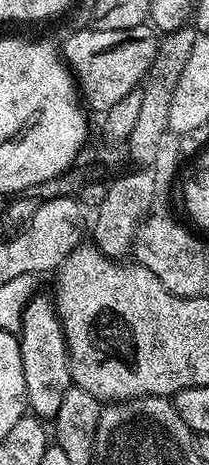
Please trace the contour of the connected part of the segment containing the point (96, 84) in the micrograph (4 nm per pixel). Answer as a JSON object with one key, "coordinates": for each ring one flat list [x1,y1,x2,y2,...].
{"coordinates":[[147,24,126,31,102,31,85,27,65,39,62,56,76,79,83,104,93,114,103,115,143,82,156,58,157,44,157,34]]}

